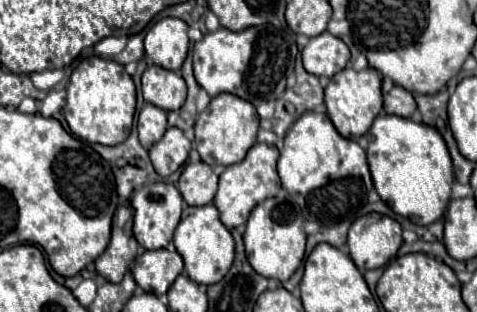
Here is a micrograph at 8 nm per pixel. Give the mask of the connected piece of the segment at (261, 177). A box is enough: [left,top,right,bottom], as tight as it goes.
[213,143,281,229]

